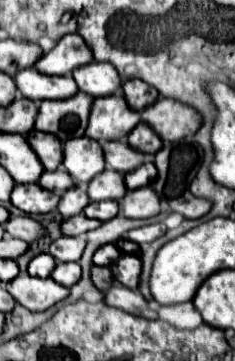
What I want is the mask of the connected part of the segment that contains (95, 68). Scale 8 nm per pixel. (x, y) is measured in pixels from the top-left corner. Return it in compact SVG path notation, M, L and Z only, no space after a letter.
M88 63L82 65L78 69L72 71L72 77L78 85L78 91L88 93L92 97L102 97L102 95L110 95L116 89L120 89L120 77L116 73L116 69L108 63Z

